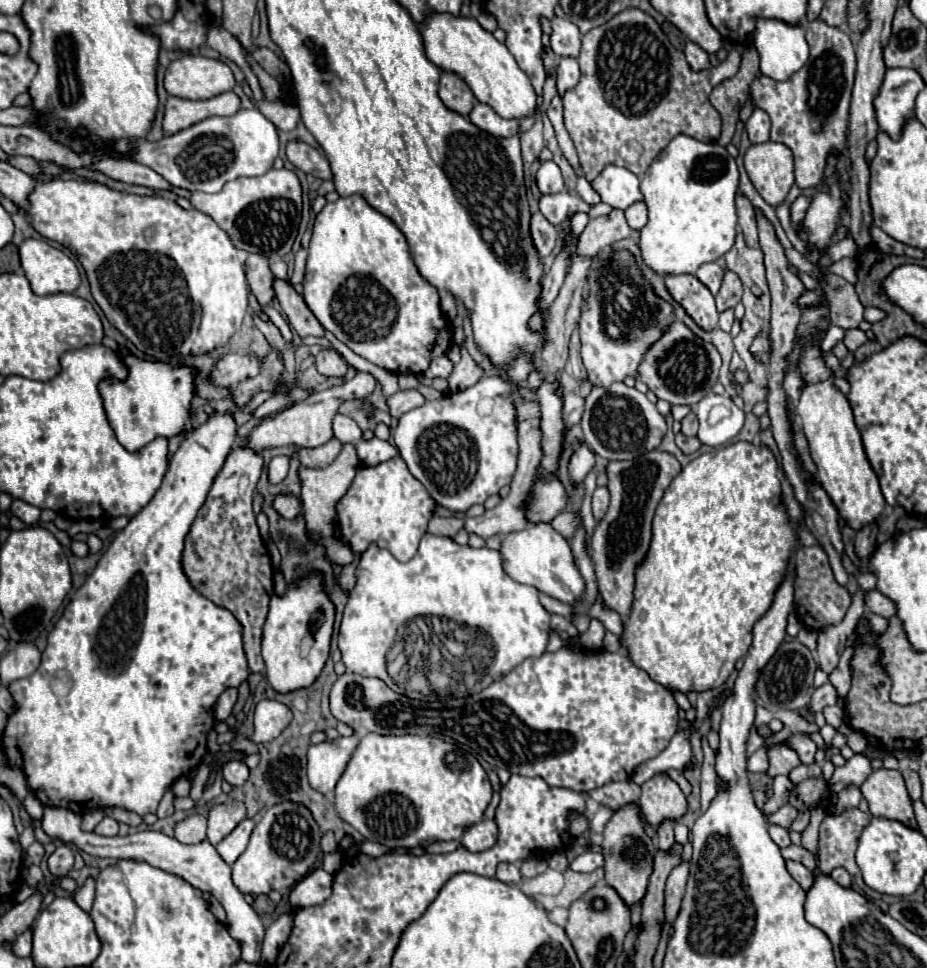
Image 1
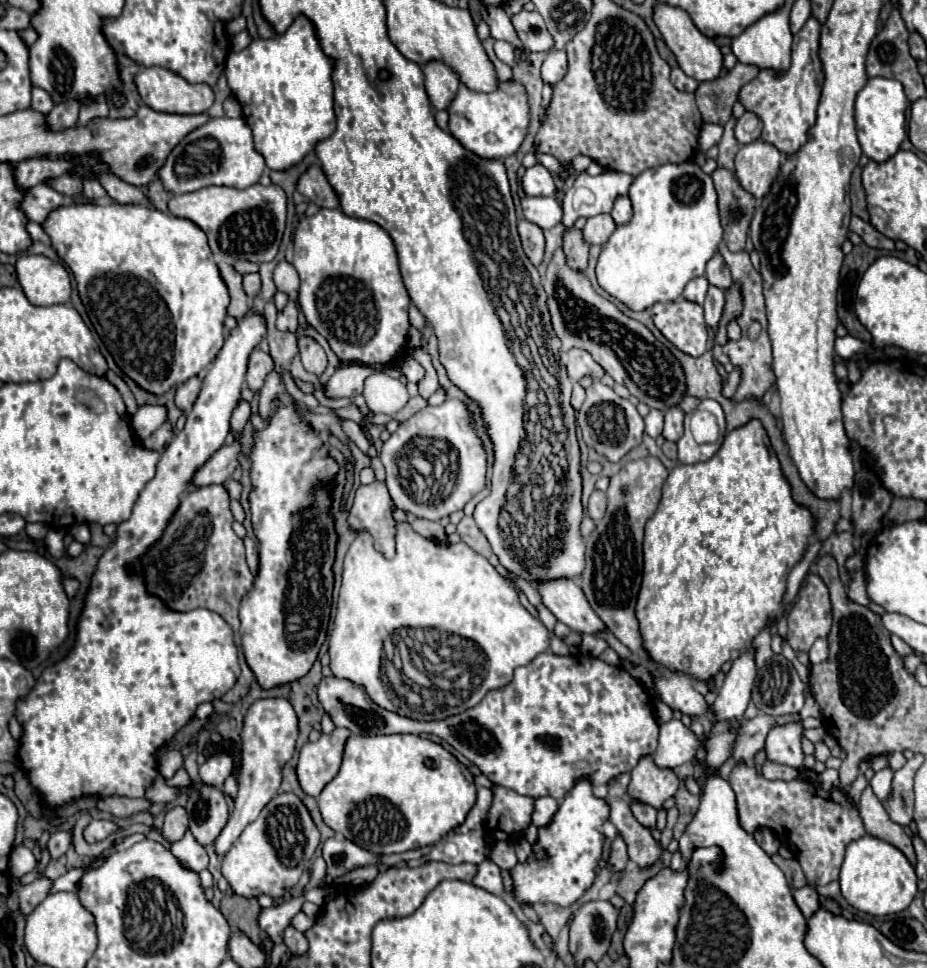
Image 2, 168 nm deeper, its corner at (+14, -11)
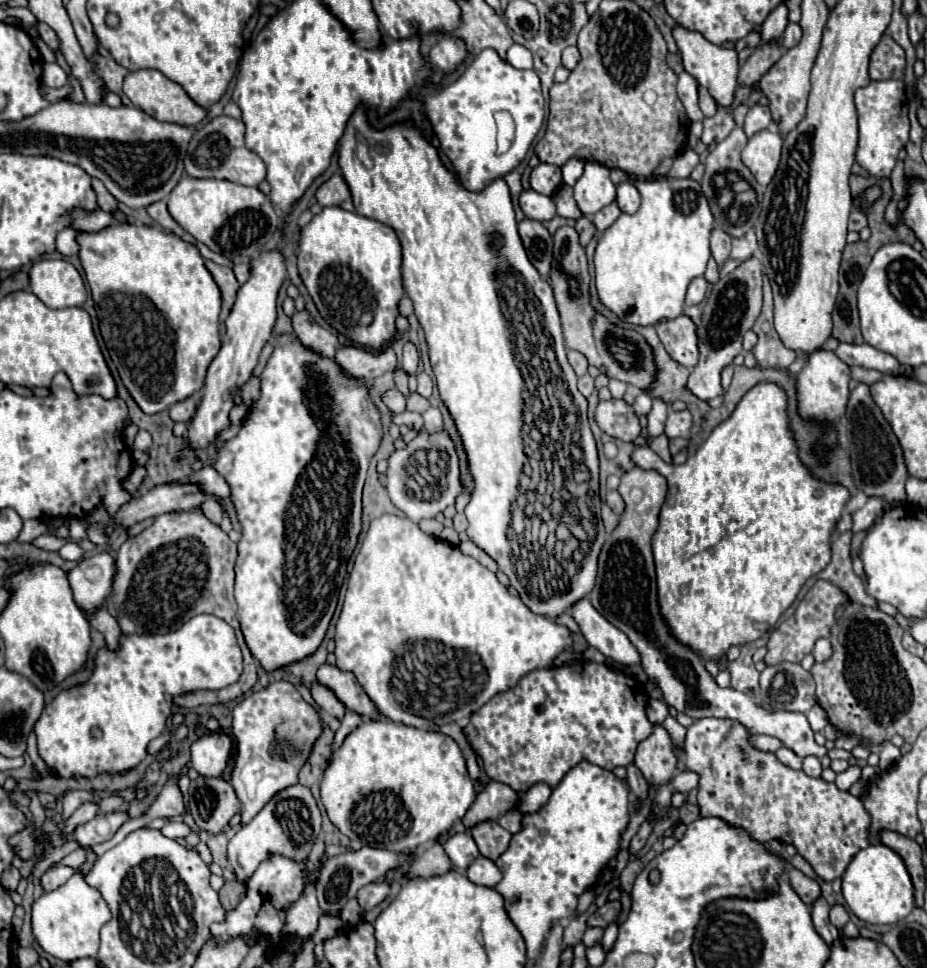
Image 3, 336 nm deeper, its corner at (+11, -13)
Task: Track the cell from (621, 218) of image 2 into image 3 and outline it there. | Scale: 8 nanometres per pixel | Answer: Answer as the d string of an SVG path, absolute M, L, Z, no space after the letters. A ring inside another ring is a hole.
M621 182L617 186L617 204L623 212L633 214L639 208L639 202L641 202L641 198L639 198L639 190L635 188L635 184Z

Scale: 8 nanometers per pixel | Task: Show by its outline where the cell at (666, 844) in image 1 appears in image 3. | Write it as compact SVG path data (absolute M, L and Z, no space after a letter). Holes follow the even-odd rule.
M631 762L627 764L627 784L637 798L647 798L647 780L643 778L641 770Z

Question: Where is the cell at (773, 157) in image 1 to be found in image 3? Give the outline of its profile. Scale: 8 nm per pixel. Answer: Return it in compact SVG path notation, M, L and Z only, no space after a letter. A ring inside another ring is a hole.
M765 128L749 138L741 154L743 164L755 174L761 186L767 186L767 182L771 182L771 178L775 176L781 158L781 144L783 144L781 134Z

